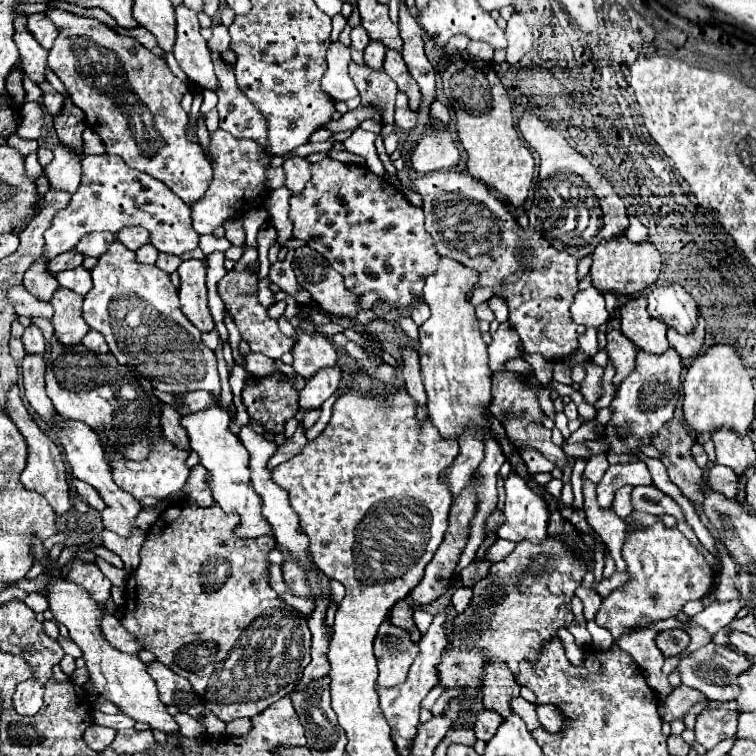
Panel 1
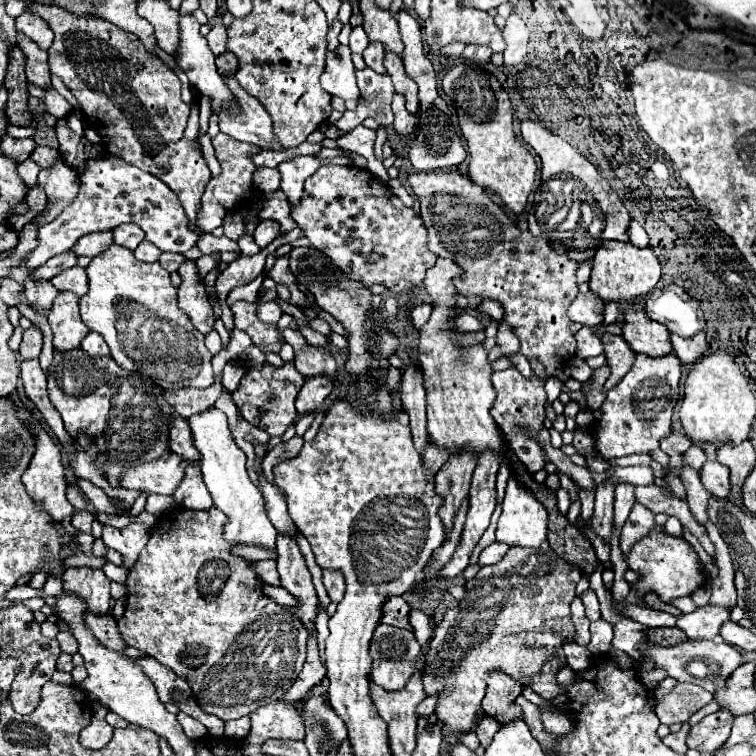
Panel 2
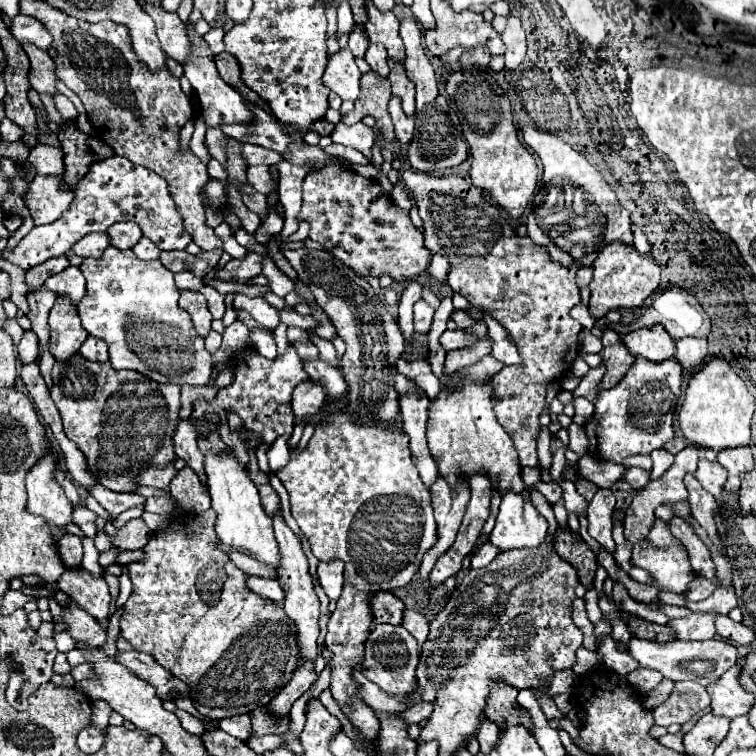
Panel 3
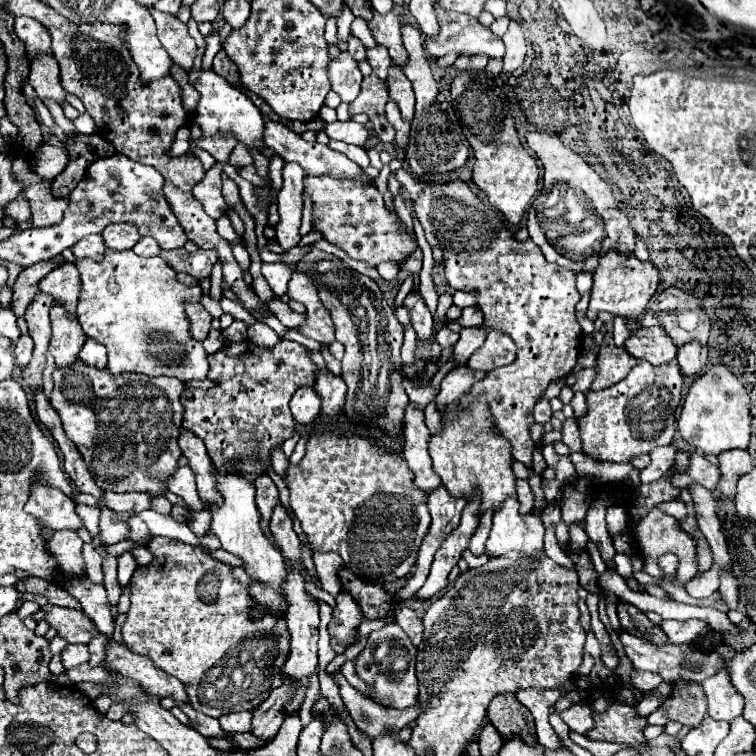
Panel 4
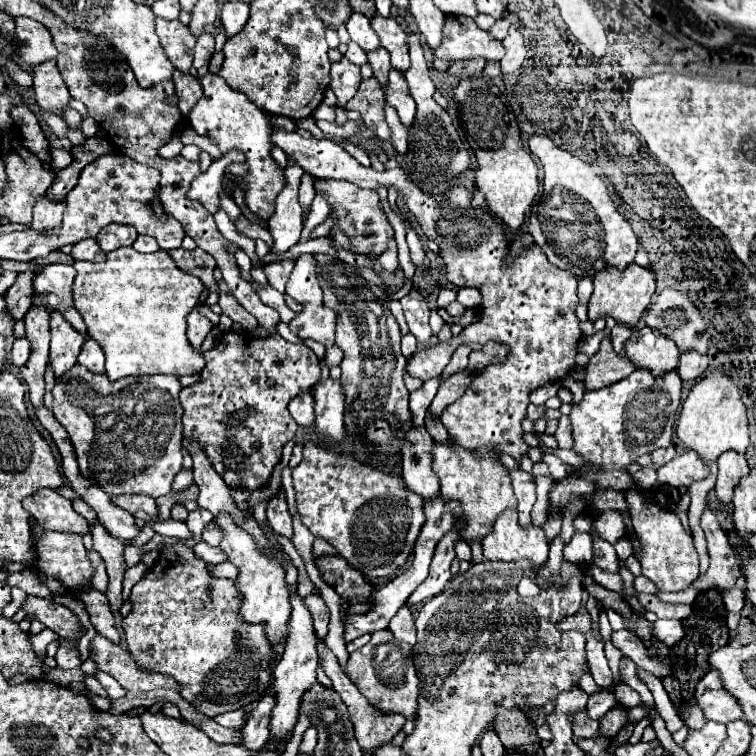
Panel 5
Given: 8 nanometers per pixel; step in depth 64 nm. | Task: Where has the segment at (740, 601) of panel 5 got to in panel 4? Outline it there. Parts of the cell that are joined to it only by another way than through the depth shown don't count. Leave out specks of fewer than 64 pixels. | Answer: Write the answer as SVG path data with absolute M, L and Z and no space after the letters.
M726 568L726 572L722 572L720 576L720 592L722 596L726 598L726 602L730 604L730 608L736 608L738 606L738 584L736 584L736 578L732 576L732 572Z

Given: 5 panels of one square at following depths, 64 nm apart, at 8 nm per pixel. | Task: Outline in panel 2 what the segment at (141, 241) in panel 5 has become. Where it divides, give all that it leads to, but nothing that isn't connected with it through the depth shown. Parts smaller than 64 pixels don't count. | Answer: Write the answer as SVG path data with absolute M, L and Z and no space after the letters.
M146 240L140 242L140 246L134 250L136 258L142 260L142 262L158 262L158 256L160 256L160 250L154 246L154 244L148 244Z

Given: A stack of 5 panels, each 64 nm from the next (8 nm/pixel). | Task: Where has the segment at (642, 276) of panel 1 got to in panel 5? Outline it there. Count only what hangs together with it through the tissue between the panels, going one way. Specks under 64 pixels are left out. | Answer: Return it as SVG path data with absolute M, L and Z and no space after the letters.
M630 264L628 268L618 270L616 266L606 266L604 270L594 274L594 292L588 302L588 320L596 322L602 316L612 316L620 324L636 326L636 322L648 308L654 290L656 290L656 276L652 268Z

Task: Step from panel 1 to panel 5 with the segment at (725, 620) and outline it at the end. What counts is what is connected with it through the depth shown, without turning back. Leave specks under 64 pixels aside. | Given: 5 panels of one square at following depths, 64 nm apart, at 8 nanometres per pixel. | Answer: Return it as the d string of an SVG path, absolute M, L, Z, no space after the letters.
M656 620L654 622L654 636L660 642L664 642L666 646L674 646L686 636L686 626L680 620Z

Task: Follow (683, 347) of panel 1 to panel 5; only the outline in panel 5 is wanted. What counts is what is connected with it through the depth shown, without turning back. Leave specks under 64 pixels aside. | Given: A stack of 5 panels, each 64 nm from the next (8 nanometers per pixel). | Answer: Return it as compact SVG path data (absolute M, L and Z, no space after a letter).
M688 350L688 352L682 352L680 354L680 360L678 360L678 374L684 382L696 382L704 370L708 368L708 356L706 354L700 354L696 350Z

